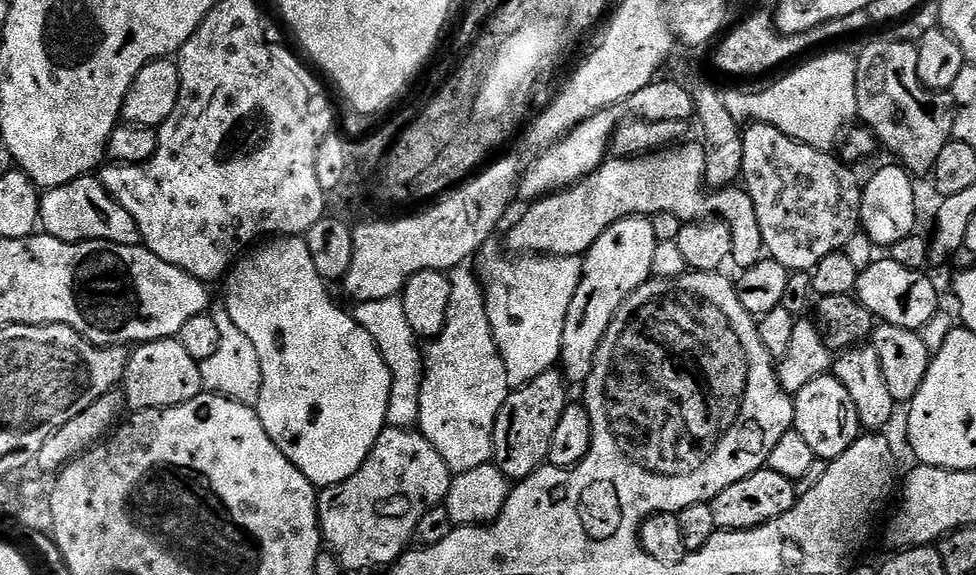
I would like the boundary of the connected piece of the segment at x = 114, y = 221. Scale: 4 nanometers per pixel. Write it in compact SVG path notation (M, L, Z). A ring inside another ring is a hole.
M95 175L79 176L57 188L49 188L40 198L40 224L49 236L77 244L87 240L105 240L119 244L140 244L140 231L134 218Z

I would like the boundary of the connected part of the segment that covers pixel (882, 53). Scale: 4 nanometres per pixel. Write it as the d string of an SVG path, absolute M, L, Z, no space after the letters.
M883 38L866 45L856 56L856 115L859 123L869 128L877 141L883 147L885 144L909 173L928 174L934 162L938 162L938 153L953 139L956 105L948 92L931 92L922 78L918 78L918 50L915 43Z

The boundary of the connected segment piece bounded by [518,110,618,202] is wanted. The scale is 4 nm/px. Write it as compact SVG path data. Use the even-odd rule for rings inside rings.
M612 110L594 114L590 118L583 120L577 128L565 134L563 140L558 140L556 143L551 144L550 147L543 149L543 151L539 153L540 157L538 157L533 164L529 163L524 169L524 174L521 176L518 185L519 199L524 199L524 202L535 202L539 200L541 196L559 192L571 185L577 184L582 178L589 176L595 168L599 168L610 152L612 135L616 132L618 123L618 117L615 116L616 114L617 113Z

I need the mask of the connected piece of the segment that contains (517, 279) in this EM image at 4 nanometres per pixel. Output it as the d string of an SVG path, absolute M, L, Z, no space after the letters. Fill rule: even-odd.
M496 242L481 246L478 253L478 275L484 286L486 314L494 330L494 342L504 360L509 389L520 388L526 382L534 382L538 374L557 367L562 346L562 326L566 326L566 310L570 310L570 298L578 290L584 261L578 256L546 256L543 254L520 254L513 258L505 254Z

